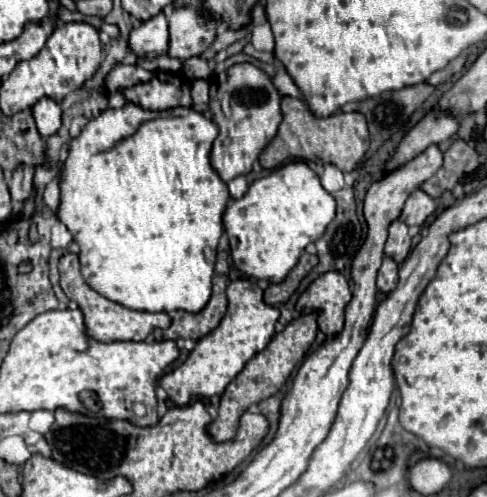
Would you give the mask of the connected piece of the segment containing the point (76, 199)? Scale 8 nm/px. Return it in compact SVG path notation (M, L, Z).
M126 102L122 108L108 108L96 118L92 118L70 142L68 156L64 160L64 170L60 174L60 208L58 208L58 220L70 230L74 236L74 242L80 246L80 266L82 276L88 282L88 286L96 292L100 292L104 298L118 302L132 310L142 312L172 312L172 310L186 310L186 312L200 312L204 304L210 300L212 290L212 276L214 276L214 264L216 264L216 246L222 236L222 214L230 200L228 186L220 180L220 176L210 166L210 148L212 142L218 136L218 126L208 120L204 114L192 110L192 108L174 108L170 112L146 112L138 104Z

